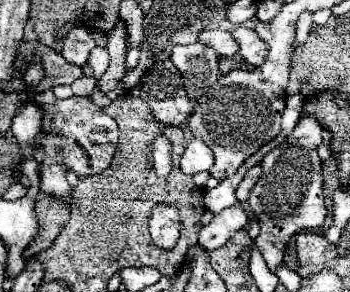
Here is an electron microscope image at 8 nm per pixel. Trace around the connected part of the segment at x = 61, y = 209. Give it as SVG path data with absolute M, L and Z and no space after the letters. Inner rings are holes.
M42 193L36 203L36 215L38 215L40 229L38 229L38 235L32 239L32 243L24 249L24 253L22 253L24 259L34 257L34 253L40 253L54 243L54 239L62 231L64 223L68 223L70 205Z

